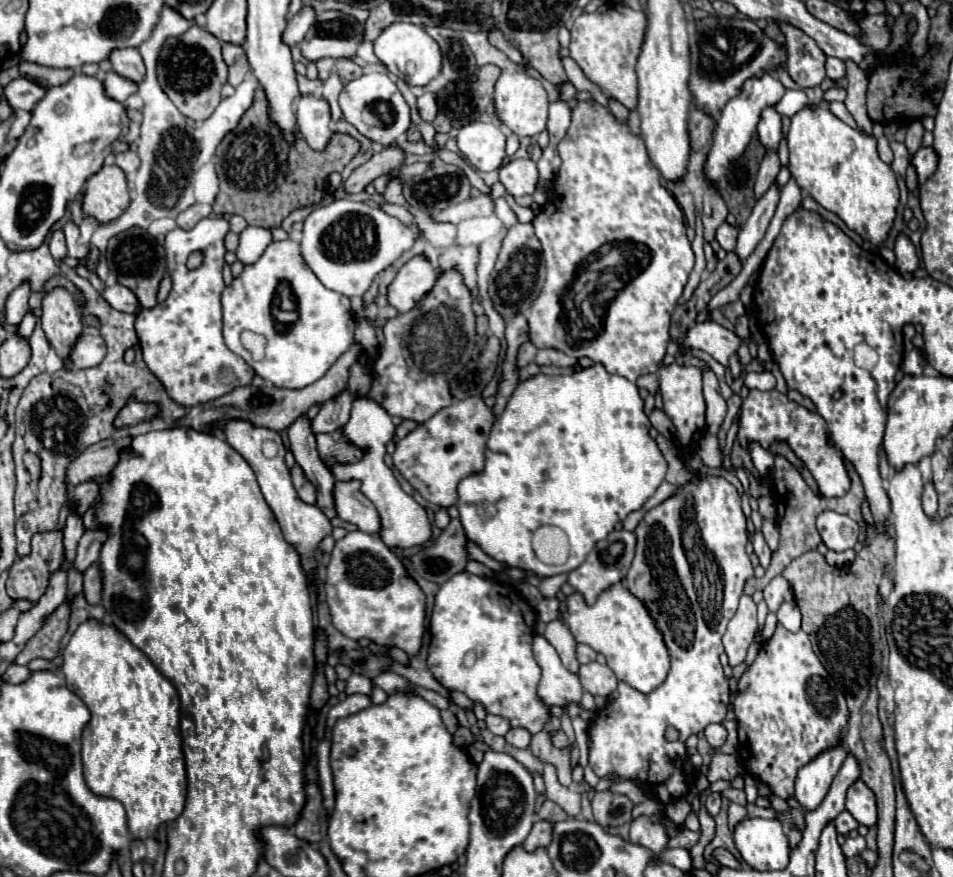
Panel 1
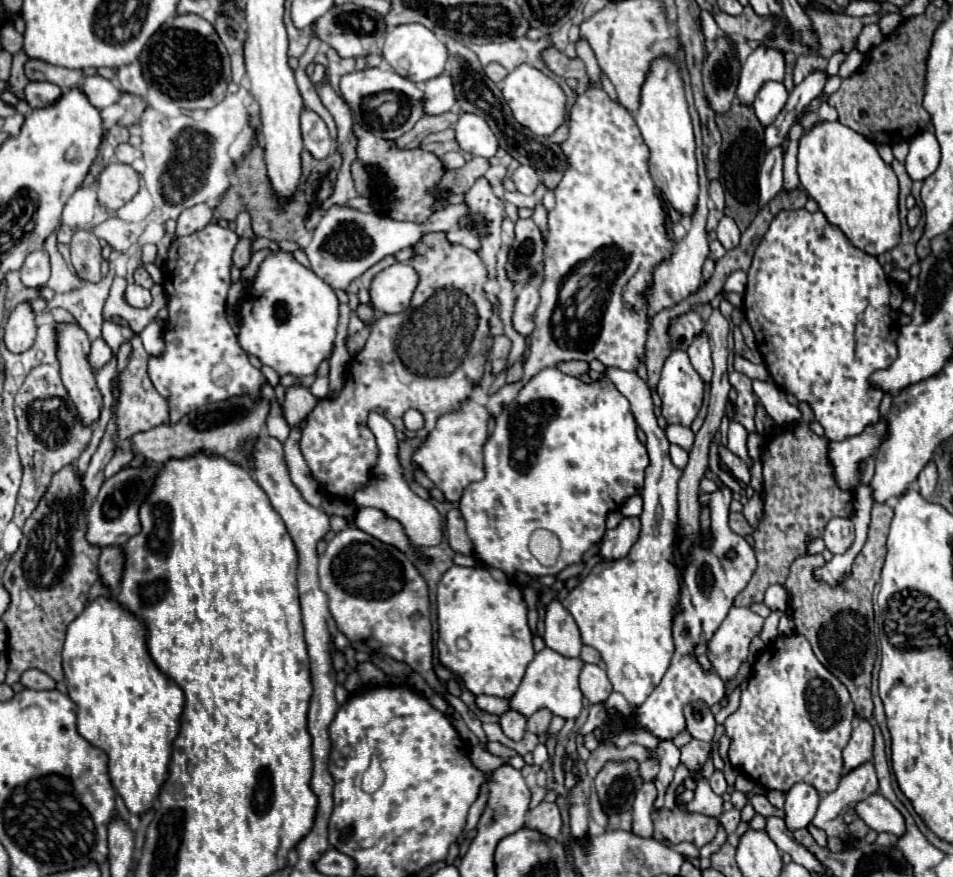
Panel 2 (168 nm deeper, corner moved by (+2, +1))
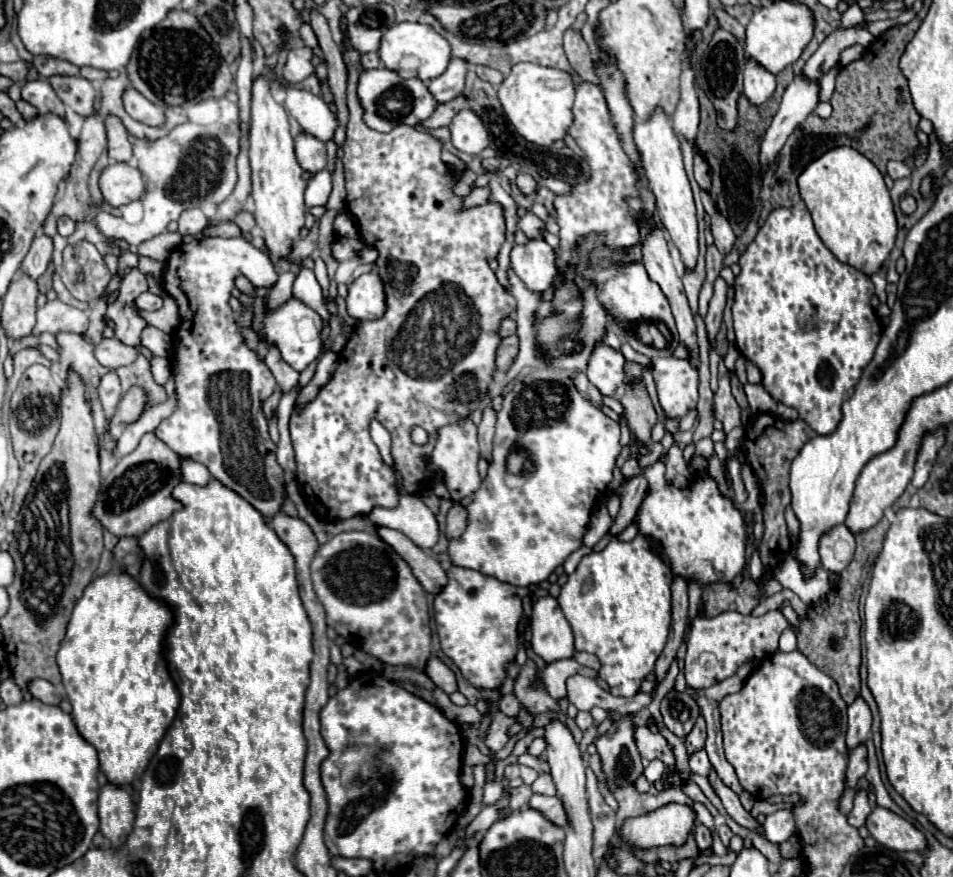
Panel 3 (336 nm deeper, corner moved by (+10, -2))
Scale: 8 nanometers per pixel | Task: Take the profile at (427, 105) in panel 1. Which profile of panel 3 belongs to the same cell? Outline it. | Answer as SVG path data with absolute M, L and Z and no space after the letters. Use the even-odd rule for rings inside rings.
M452 58L446 72L428 82L428 90L436 98L438 104L446 104L446 102L454 100L462 92L466 70L468 70L468 62Z

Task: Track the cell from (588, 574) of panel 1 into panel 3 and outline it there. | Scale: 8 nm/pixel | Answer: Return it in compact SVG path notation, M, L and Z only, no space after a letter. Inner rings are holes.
M636 476L622 486L622 506L620 506L620 512L610 526L612 536L618 536L626 526L630 526L634 522L636 512L644 500L646 488L648 488L648 482L642 476Z

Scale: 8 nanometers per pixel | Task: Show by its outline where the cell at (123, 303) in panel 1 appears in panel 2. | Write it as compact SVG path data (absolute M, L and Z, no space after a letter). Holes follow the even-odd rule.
M128 285L126 287L126 301L132 305L132 307L148 307L152 303L152 295L148 289L140 287L140 285Z

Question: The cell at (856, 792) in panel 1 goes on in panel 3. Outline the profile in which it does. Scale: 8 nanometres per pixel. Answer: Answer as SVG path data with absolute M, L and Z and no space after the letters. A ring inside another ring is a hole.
M876 806L866 818L866 828L876 842L898 852L904 852L904 850L920 852L924 850L924 844L926 844L924 834L916 830L908 820L880 806Z

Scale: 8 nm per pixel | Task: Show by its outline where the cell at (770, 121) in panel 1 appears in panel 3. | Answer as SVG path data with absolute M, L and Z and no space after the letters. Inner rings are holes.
M748 64L744 70L744 96L752 106L760 106L772 98L776 90L776 80L764 68L756 68L756 64Z

